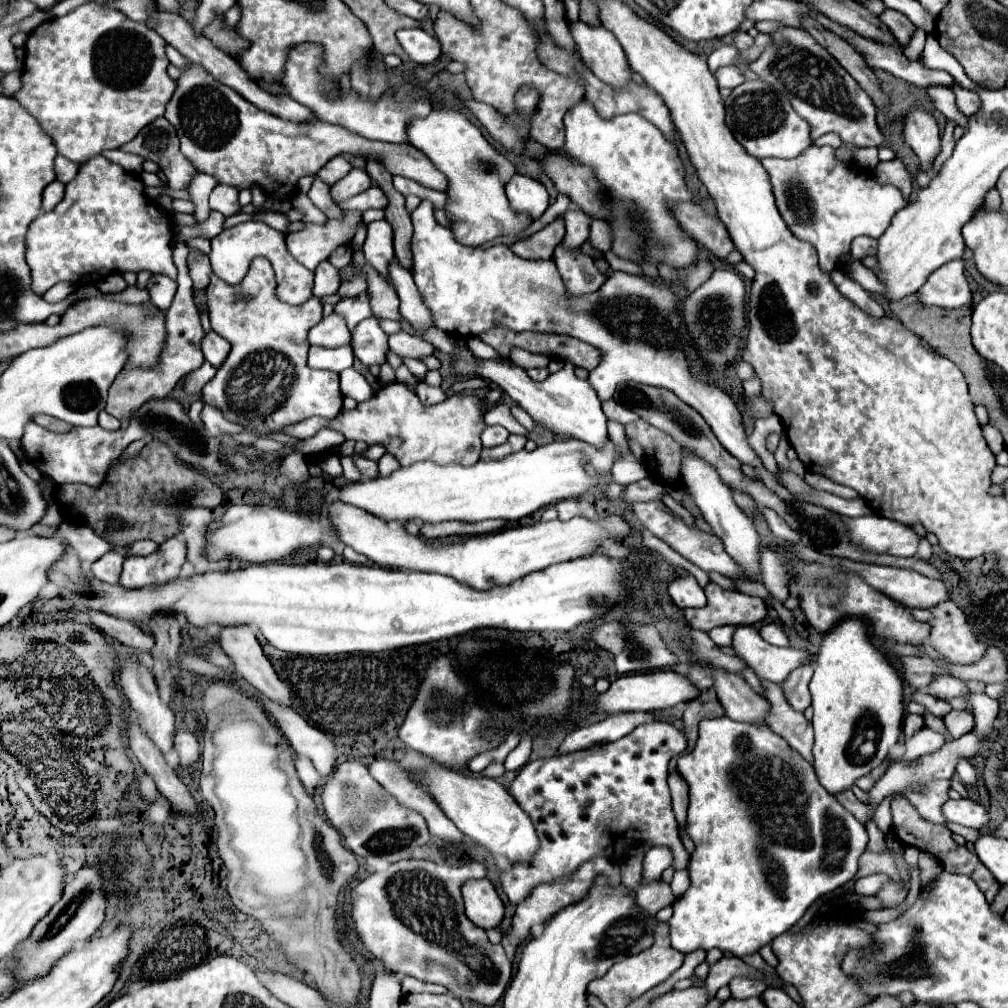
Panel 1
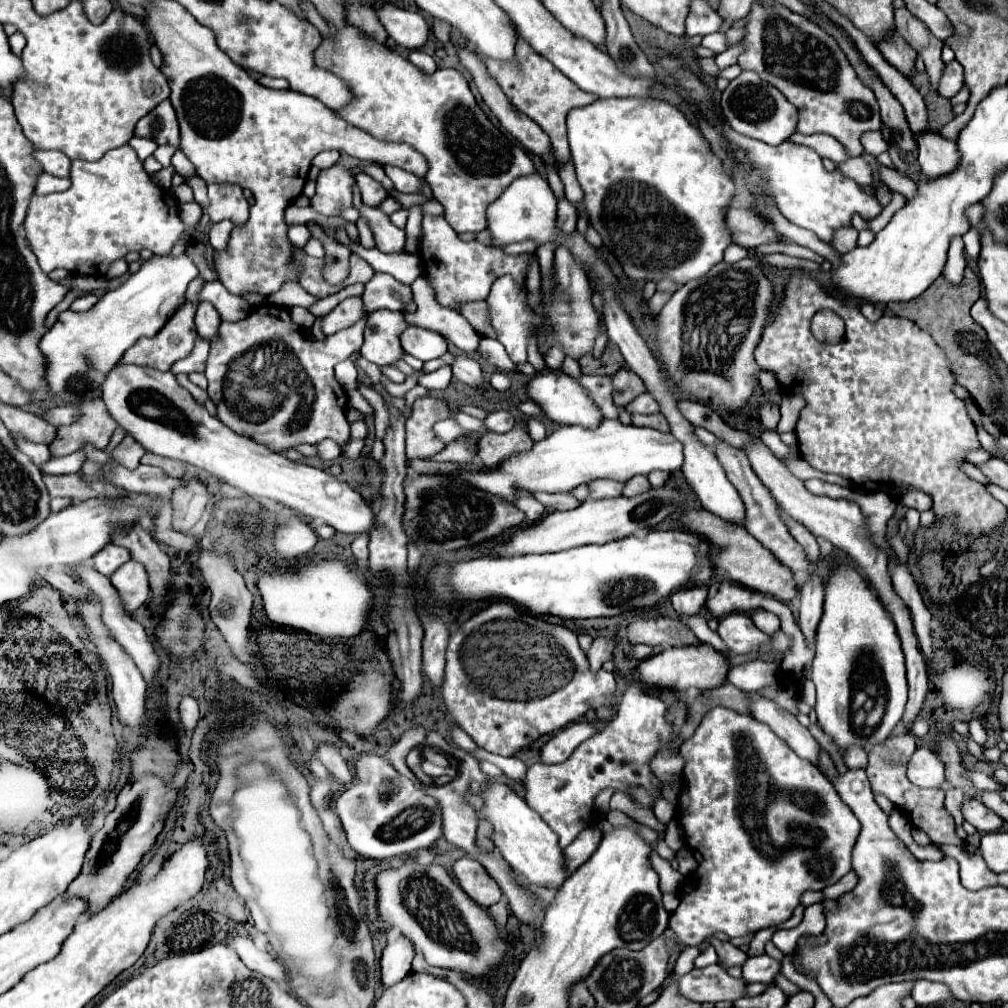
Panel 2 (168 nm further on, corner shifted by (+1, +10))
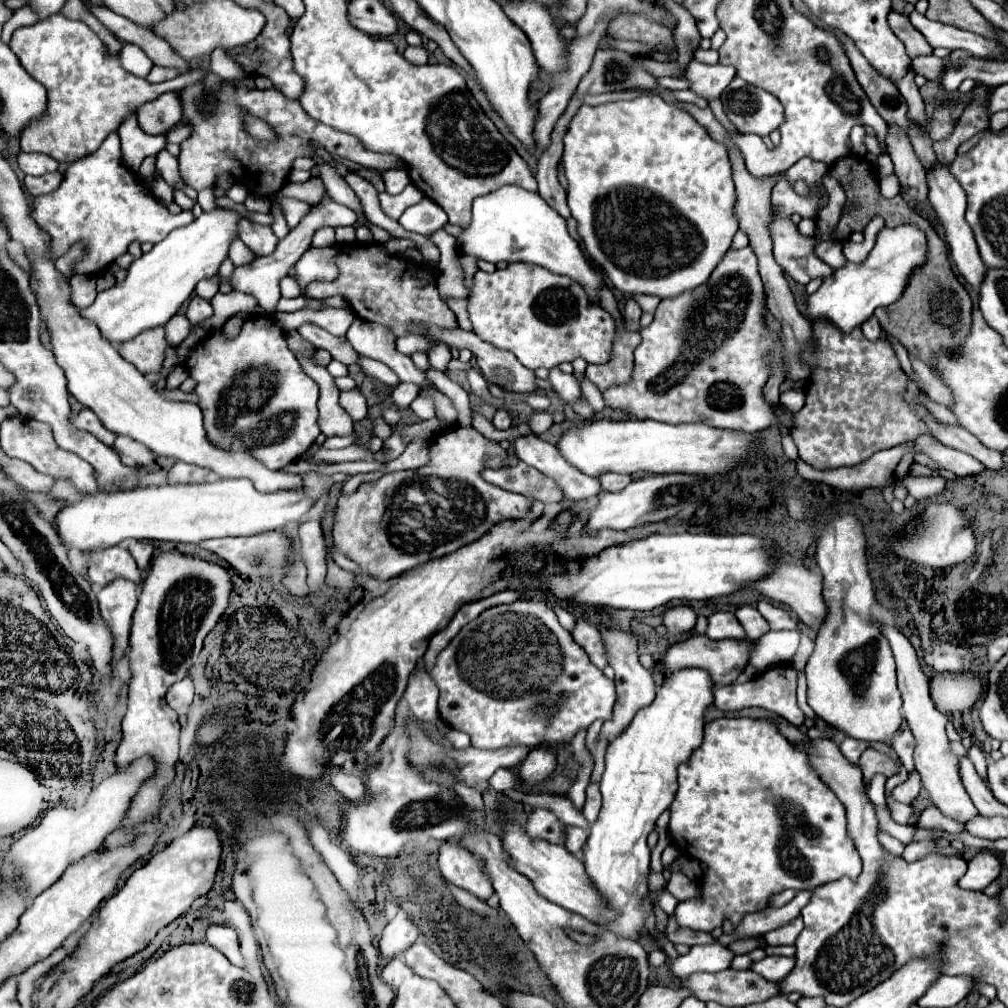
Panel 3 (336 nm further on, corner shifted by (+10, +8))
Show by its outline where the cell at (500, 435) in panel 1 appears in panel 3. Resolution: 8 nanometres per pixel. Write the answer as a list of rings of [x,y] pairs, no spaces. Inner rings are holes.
[[[497,410],[497,414],[493,416],[493,426],[495,426],[497,430],[507,430],[511,424],[513,424],[511,414],[509,414],[507,410]]]

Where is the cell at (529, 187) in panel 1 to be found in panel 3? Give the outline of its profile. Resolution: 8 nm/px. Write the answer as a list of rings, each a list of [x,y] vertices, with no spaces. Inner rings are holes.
[[[503,186],[491,194],[479,196],[473,202],[473,222],[457,238],[457,248],[465,254],[487,262],[531,262],[547,270],[579,280],[587,298],[601,304],[599,290],[605,286],[601,272],[585,258],[581,246],[569,236],[565,218],[561,218],[537,194],[519,186]]]

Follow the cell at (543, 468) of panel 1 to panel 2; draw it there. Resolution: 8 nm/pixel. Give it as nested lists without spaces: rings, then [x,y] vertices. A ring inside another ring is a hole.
[[[602,418],[594,430],[582,426],[562,426],[544,440],[536,442],[530,452],[520,452],[504,460],[498,468],[484,468],[480,472],[462,472],[462,480],[474,484],[480,490],[500,496],[506,502],[514,500],[512,488],[524,488],[534,492],[570,492],[580,484],[596,478],[610,478],[626,482],[636,474],[650,474],[652,470],[676,472],[682,468],[684,446],[670,432],[656,428],[624,426],[620,420]]]

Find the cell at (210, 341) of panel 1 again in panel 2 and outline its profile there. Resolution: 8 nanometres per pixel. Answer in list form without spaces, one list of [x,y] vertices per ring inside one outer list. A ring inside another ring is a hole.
[[[200,302],[198,304],[198,310],[196,310],[196,332],[206,338],[206,340],[212,340],[216,334],[218,334],[218,328],[220,328],[220,314],[218,310],[210,304],[210,302]]]

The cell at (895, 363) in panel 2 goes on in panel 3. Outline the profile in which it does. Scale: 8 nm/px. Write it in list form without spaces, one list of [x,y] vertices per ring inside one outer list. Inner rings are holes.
[[[817,318],[811,322],[813,342],[801,352],[803,364],[811,368],[811,376],[805,384],[805,406],[793,416],[791,438],[799,448],[799,458],[817,470],[831,470],[841,466],[857,466],[871,458],[875,452],[903,444],[907,440],[917,440],[923,434],[931,436],[929,426],[923,422],[917,406],[927,408],[923,396],[911,394],[907,390],[909,376],[903,372],[897,354],[887,338],[867,340],[861,328],[853,332],[839,332],[827,318]]]

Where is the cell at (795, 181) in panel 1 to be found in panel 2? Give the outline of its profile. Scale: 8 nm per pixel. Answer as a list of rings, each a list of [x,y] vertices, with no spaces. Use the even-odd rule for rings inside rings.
[[[726,122],[724,134],[736,148],[742,148],[748,154],[754,168],[764,176],[766,188],[776,200],[782,216],[800,228],[812,230],[824,242],[832,240],[834,230],[838,230],[840,226],[848,226],[854,212],[858,212],[864,220],[872,220],[882,212],[878,200],[862,192],[854,180],[846,178],[840,170],[826,172],[822,158],[808,146],[798,146],[790,142],[770,146],[760,140],[736,134]]]

